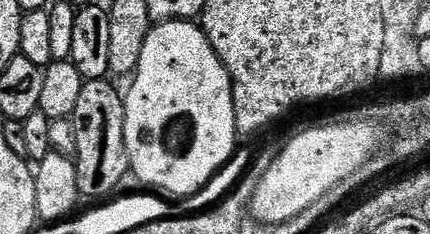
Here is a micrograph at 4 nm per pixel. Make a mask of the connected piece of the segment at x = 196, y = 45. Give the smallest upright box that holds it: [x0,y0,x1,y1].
[123,20,237,197]

